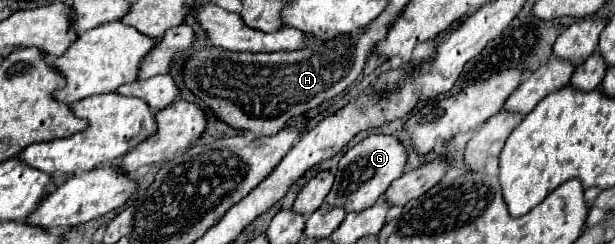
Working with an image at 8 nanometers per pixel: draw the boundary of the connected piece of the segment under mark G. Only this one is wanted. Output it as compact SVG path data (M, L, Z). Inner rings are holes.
M370 135L358 145L350 147L346 155L340 159L336 181L326 197L326 203L332 207L342 207L348 213L368 209L384 195L390 183L404 173L404 165L406 165L406 151L396 137Z

